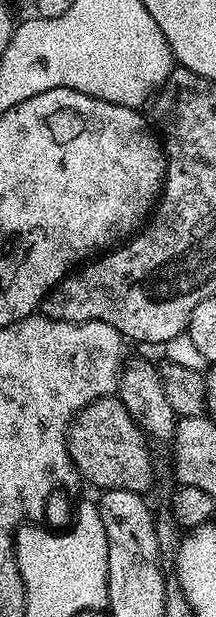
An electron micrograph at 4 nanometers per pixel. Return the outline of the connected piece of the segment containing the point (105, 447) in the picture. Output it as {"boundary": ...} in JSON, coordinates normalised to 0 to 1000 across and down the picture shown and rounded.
{"boundary":[[[542,642],[458,645],[389,658],[352,671],[319,699],[319,721],[329,744],[347,749],[370,770],[389,776],[407,775],[431,786],[468,791],[463,794],[588,794],[662,801],[681,797],[718,775],[718,762],[699,757],[699,729],[681,724],[690,712]]]}

